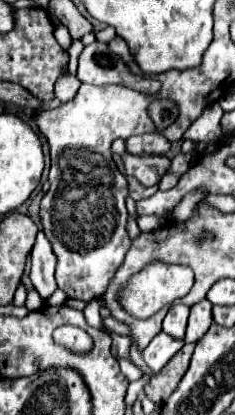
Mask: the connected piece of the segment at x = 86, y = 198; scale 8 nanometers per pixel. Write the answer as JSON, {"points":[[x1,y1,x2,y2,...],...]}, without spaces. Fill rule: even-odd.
{"points":[[81,85,71,103,43,111,35,117,51,147,51,187,41,199,41,223,45,237,57,255,57,285,71,299,87,303,101,297,131,247,131,239,125,229,125,197,129,195,127,179,113,163,111,141,117,137,157,131,147,115,147,105,153,98,124,85],[99,237,111,239,103,243,121,243,117,251,119,255,109,255,115,253,113,245,105,245,101,251,101,245,97,245]]}

